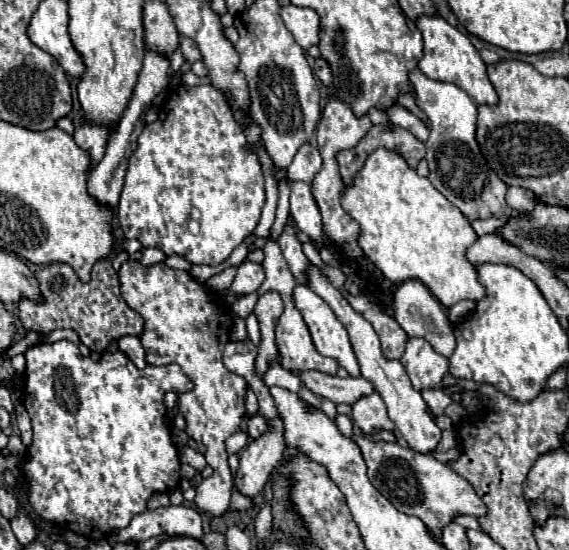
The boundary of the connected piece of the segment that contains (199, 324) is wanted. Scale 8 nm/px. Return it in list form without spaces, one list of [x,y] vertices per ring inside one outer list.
[[[127,261],[119,271],[119,279],[127,305],[145,319],[141,343],[147,351],[147,363],[177,363],[181,371],[193,381],[191,391],[178,395],[177,407],[187,421],[187,435],[203,441],[205,459],[213,467],[213,475],[197,485],[195,505],[201,513],[219,517],[227,511],[233,491],[233,475],[227,465],[225,439],[241,431],[247,391],[245,379],[231,373],[223,365],[223,349],[231,339],[231,309],[219,303],[217,295],[193,279],[187,271],[171,269],[165,263],[145,267],[139,261]]]

